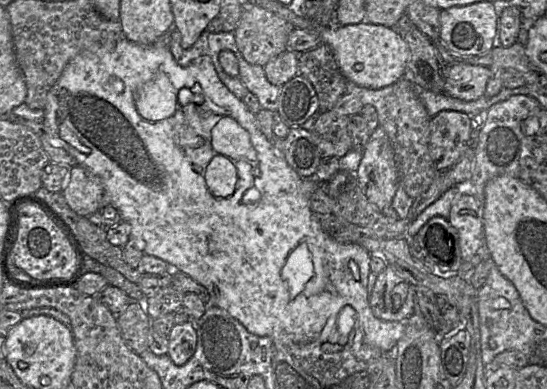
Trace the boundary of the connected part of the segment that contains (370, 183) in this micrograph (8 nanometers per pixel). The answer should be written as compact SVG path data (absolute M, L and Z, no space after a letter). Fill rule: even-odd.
M126 37L120 39L111 52L105 53L103 55L96 55L92 52L82 52L75 56L65 67L61 76L50 89L47 94L46 105L44 110L44 120L43 123L47 126L52 134L52 136L57 141L58 145L67 151L71 156L73 156L78 165L87 169L91 174L96 176L101 182L105 191L105 203L109 203L114 206L120 216L121 220L127 222L131 227L131 236L140 239L144 243L144 252L148 255L155 256L166 261L174 270L181 271L195 281L204 285L211 296L211 304L213 306L219 307L227 311L233 318L238 320L250 333L258 336L270 337L276 344L307 344L318 340L321 343L332 343L345 345L349 340L349 335L352 330L351 325L345 325L344 317L342 323L339 324L339 315L341 310L345 306L351 306L356 312L356 318L359 319L361 327L364 334L364 342L368 345L378 347L384 352L388 352L390 349L395 348L397 342L404 336L406 331L406 323L403 321L383 321L374 316L370 303L369 295L367 292L368 277L371 272L370 269L370 253L368 250L363 248L357 243L340 243L334 240L326 232L324 232L316 219L315 215L309 207L310 196L312 192L318 187L319 184L326 184L327 194L335 198L348 186L356 183L361 188L367 199L372 203L379 211L383 208L391 206L392 200L395 196L396 190L399 187L398 183L398 170L395 161L395 154L388 135L383 130L382 127L378 126L372 131L368 142L363 150L362 159L360 161L359 167L354 173L347 173L343 171L338 171L327 183L318 183L316 179L302 178L297 174L297 172L287 163L283 153L278 150L275 146L274 141L269 140L262 133L256 115L252 113L247 105L237 98L219 79L215 67L208 56L200 56L194 59L188 66L180 66L174 59L170 49L166 46L155 46L155 45L141 45L131 42ZM111 77L117 77L121 79L124 83L124 89L121 93L114 91L112 84L110 83ZM196 83L200 84L201 93L204 98L204 103L200 104L202 110L210 110L209 104L214 106L223 107L226 110L226 116L230 116L235 119L241 127L248 131L250 134L250 140L252 146L256 150L257 159L254 161L249 160L231 160L237 169L237 184L236 189L230 197L227 198L217 198L209 191L206 181L205 172L208 164L213 157L219 155L211 147L211 141L207 142L206 139L204 145L200 148L183 148L178 144L178 133L180 127L184 125L184 113L182 111L182 106L178 102L178 93L182 89L192 90ZM306 243L312 254L312 261L314 266L314 275L306 283L303 291L289 291L288 286L281 276L282 268L286 262L289 254L300 244ZM350 260L354 260L360 269L360 278L355 280L352 276L348 263Z

